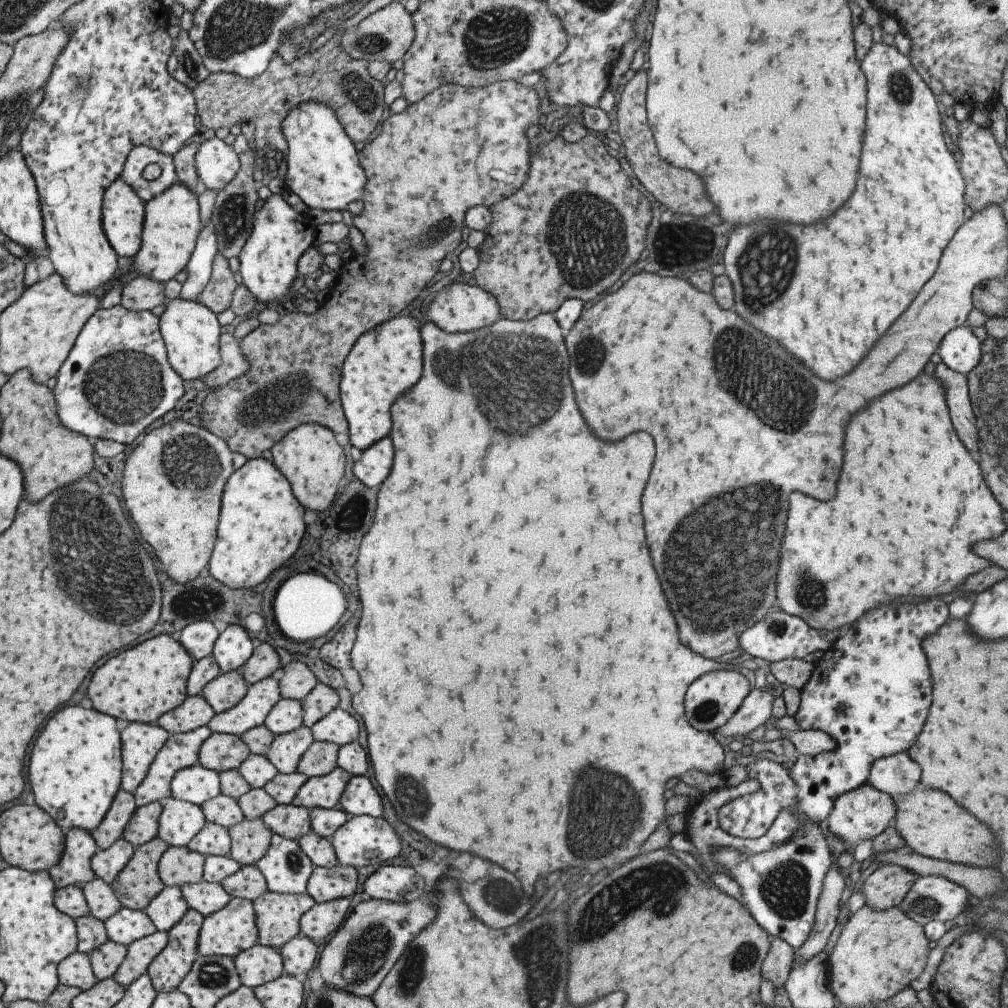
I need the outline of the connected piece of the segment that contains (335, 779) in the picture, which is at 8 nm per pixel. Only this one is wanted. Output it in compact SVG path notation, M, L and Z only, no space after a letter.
M337 766L323 776L308 777L295 793L290 804L305 807L308 810L313 807L336 808L339 797L350 777L348 772Z

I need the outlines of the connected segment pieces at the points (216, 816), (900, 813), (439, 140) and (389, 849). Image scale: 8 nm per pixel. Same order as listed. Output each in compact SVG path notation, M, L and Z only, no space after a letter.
M221 792L200 804L206 822L215 823L228 829L234 824L239 824L244 819L236 800L221 794Z
M919 782L907 796L894 803L896 810L891 824L914 853L973 866L993 866L997 862L997 844L989 828L977 822L975 816L969 816L969 812L957 806L947 794L927 790Z
M516 80L499 81L481 88L446 84L433 89L427 96L421 98L421 100L415 101L414 103L408 102L402 112L397 114L390 113L385 120L381 121L379 124L381 130L379 130L377 137L368 140L367 145L357 153L358 163L363 169L367 183L365 183L364 190L359 198L363 203L363 208L361 208L361 211L357 215L351 217L351 222L361 233L364 249L358 253L349 247L351 255L346 258L346 261L342 261L336 273L335 280L327 289L324 301L319 303L318 309L315 312L312 314L297 312L295 314L295 311L293 311L283 314L274 324L261 323L257 328L254 328L238 340L239 350L244 356L244 359L248 361L248 369L241 376L231 379L222 387L206 390L209 394L203 398L200 426L211 434L218 436L221 440L224 440L232 454L237 452L237 454L245 456L246 460L260 457L261 452L270 450L272 444L281 440L287 432L309 422L323 425L333 434L347 434L348 428L344 412L342 411L338 389L340 370L346 354L353 346L353 343L356 342L357 338L359 338L359 335L365 331L369 331L370 328L376 327L376 324L393 318L407 305L419 301L426 292L425 284L435 276L435 272L438 272L437 269L439 268L440 262L451 250L457 248L461 236L459 230L464 226L463 214L465 214L465 210L469 210L469 208L475 205L483 205L488 208L489 205L513 194L524 183L530 157L527 151L528 138L524 135L524 130L531 124L537 126L537 120L541 113L543 113L542 109L542 102L537 98L533 89L518 84Z
M352 815L330 836L337 864L361 868L361 866L375 866L396 857L401 850L399 840L393 828L382 817L369 815Z

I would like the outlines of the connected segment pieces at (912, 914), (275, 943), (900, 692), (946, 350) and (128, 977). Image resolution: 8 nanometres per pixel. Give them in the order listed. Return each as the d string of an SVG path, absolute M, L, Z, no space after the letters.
M942 876L919 877L898 904L903 914L923 926L929 921L949 922L965 912L968 892Z
M265 891L261 896L252 900L257 944L279 950L280 946L283 946L288 940L299 935L298 920L315 903L306 892L300 895L288 895L285 893Z
M931 598L917 604L885 604L881 608L873 608L873 612L862 614L861 618L854 620L840 635L823 651L820 659L813 663L812 674L808 681L800 688L799 706L793 713L793 720L799 726L799 731L819 731L829 736L833 744L830 750L814 755L799 755L788 775L796 786L794 806L789 809L779 809L773 822L767 827L765 834L756 839L734 837L724 831L718 823L718 808L733 799L754 793L759 790L756 779L747 779L735 786L725 784L723 788L703 795L703 800L691 810L691 816L685 815L685 829L689 828L691 844L699 853L705 868L715 873L727 872L719 869L710 856L713 851L723 847L742 852L742 855L756 855L778 847L788 841L796 832L802 833L809 823L818 825L817 822L825 818L835 799L847 791L865 784L872 762L877 759L908 750L921 730L921 724L927 714L929 698L931 698L931 682L929 670L925 664L925 656L921 652L919 642L933 634L943 622L947 620L947 606L939 598Z
M963 326L951 329L940 340L938 354L941 363L952 371L966 375L980 361L981 347L972 331Z
M156 930L128 944L121 964L113 973L113 980L127 988L138 976L147 973L148 964L165 948L167 939L168 931Z

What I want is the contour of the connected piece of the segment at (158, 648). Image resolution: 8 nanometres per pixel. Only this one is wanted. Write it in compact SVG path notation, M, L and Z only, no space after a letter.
M170 635L145 640L123 650L99 666L87 686L92 708L126 722L155 724L162 714L181 704L186 694L186 680L194 661Z

